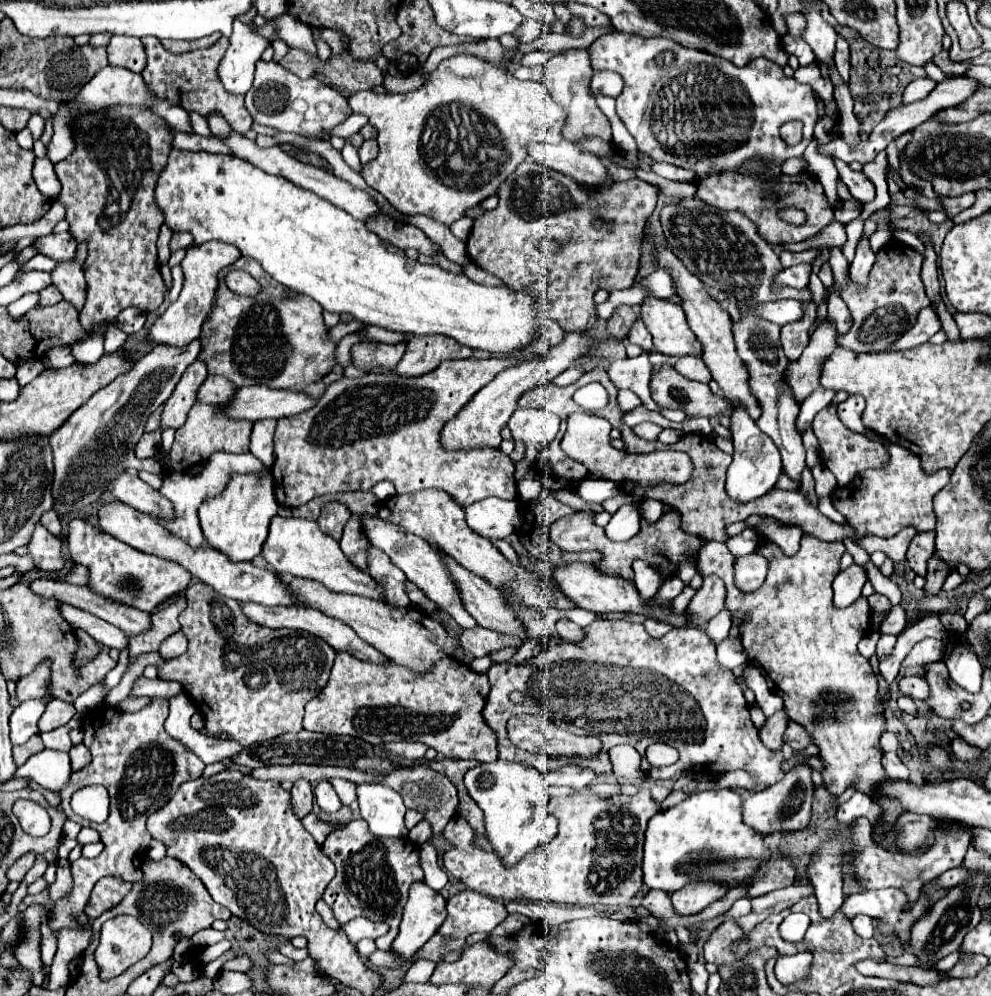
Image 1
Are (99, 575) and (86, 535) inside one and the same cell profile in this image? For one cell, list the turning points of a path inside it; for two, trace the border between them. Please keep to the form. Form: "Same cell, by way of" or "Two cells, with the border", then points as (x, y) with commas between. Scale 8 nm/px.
Same cell, by way of (94, 555)

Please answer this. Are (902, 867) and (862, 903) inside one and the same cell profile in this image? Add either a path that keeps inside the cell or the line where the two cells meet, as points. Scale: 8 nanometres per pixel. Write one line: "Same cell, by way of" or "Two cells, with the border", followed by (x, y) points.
Two cells, with the border (863, 890), (901, 889), (908, 898), (908, 902), (903, 908), (906, 911), (909, 911), (913, 904), (921, 897), (921, 894), (924, 893)

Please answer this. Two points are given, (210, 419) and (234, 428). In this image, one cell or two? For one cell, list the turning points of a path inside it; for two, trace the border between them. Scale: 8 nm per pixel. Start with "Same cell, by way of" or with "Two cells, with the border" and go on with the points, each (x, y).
Same cell, by way of (222, 422)

